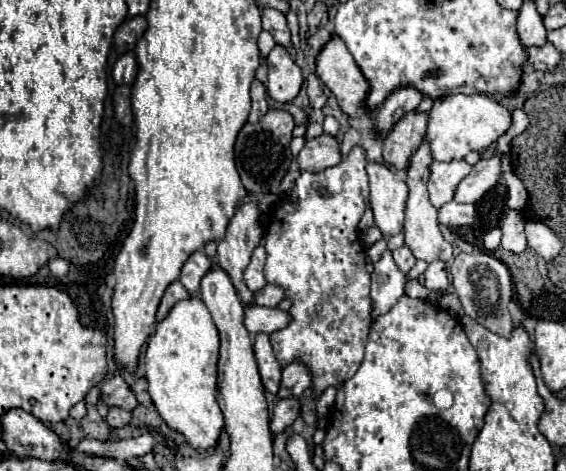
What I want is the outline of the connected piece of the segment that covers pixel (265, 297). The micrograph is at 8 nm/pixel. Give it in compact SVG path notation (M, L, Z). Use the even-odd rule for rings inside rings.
M267 284L263 290L255 292L255 304L259 306L279 306L283 298L285 298L285 290L273 284Z

